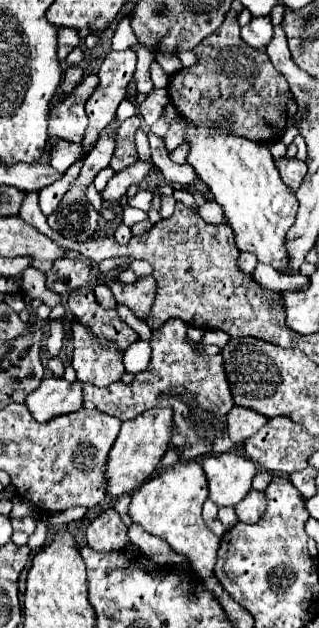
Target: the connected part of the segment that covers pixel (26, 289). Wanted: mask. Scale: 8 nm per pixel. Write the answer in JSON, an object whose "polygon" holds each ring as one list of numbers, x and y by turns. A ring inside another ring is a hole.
{"polygon":[[27,267,27,269,25,269,21,287,23,287,23,293,25,293,25,295,29,295,31,299,41,299,47,307,55,307,55,305,61,303,61,297,59,297,57,293,51,293,51,291,45,287,45,275,39,273,39,271,33,269,33,267]]}

